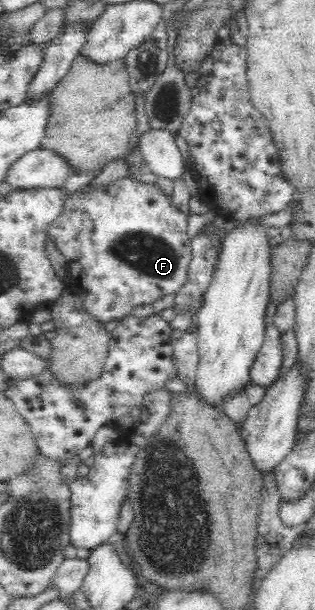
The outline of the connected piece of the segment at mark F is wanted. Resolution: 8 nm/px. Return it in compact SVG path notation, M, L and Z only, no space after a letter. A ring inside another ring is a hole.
M129 175L125 178L119 178L109 182L109 184L85 184L82 188L79 188L75 194L66 194L66 198L63 204L62 212L59 217L49 226L47 226L47 239L51 240L55 244L55 248L63 254L65 258L65 268L67 274L69 274L69 284L73 286L75 294L81 299L81 307L87 311L87 314L91 315L93 319L98 323L105 324L105 322L111 322L111 320L121 320L126 316L131 315L131 310L135 306L141 306L141 304L152 304L161 296L167 294L175 294L187 280L187 268L192 259L192 241L187 234L187 219L185 216L179 213L170 202L170 196L166 195L159 189L156 184L144 183L142 181L131 178Z

